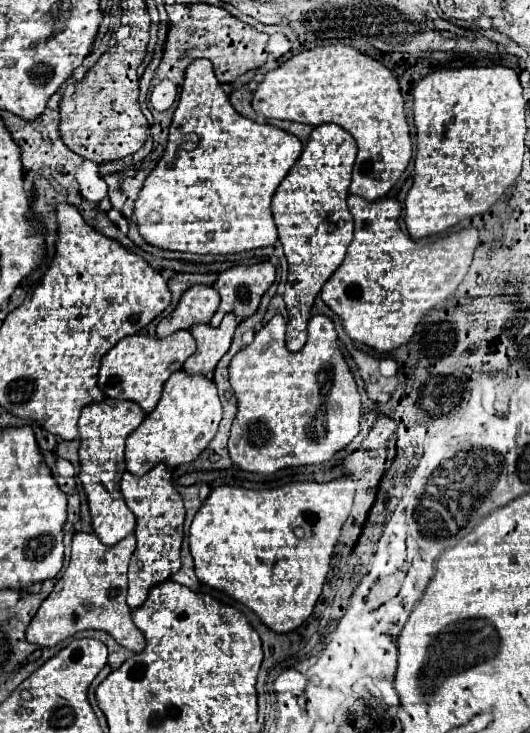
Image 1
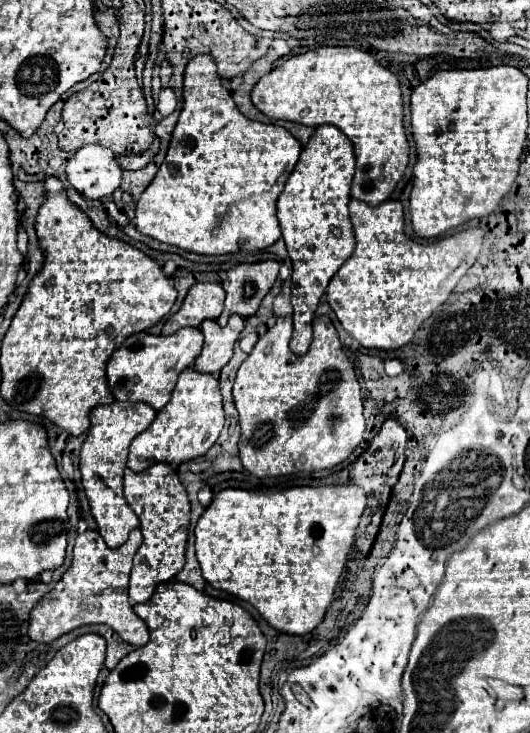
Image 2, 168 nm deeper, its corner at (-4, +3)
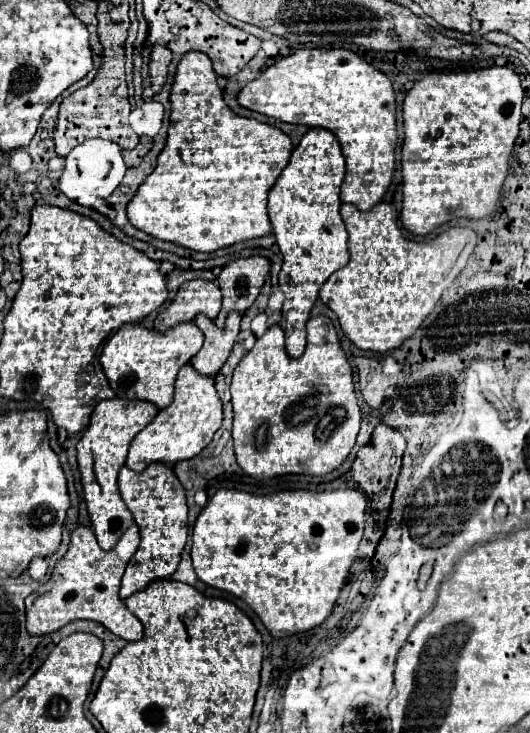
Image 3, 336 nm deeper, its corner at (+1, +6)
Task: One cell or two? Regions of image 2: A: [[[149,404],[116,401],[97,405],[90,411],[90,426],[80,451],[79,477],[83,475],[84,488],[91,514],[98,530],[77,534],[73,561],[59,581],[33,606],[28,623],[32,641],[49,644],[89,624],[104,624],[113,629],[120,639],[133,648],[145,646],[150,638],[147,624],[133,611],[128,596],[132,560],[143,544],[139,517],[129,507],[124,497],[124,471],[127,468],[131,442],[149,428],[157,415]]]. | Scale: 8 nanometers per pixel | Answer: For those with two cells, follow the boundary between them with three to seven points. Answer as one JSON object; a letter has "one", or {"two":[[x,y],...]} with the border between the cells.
{"A":{"two":[[139,528],[135,528],[115,548],[109,547],[104,542],[98,530]]}}

